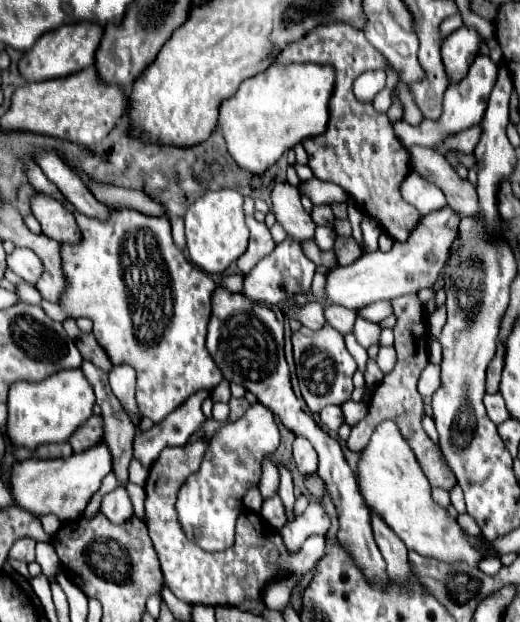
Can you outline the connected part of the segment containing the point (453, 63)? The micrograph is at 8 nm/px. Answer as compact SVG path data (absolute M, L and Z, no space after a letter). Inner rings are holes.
M463 26L445 38L441 54L445 70L449 70L451 82L457 82L467 74L471 62L479 54L479 46L481 46L481 36L475 28L469 26Z

